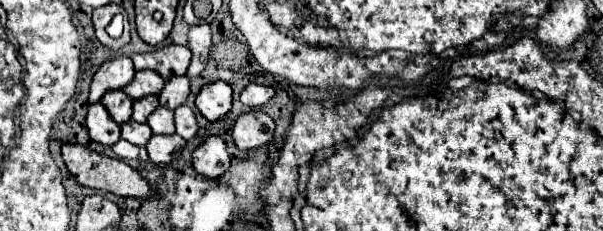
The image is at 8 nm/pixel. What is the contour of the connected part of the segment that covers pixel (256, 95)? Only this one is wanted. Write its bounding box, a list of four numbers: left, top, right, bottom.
[241,85,275,109]

